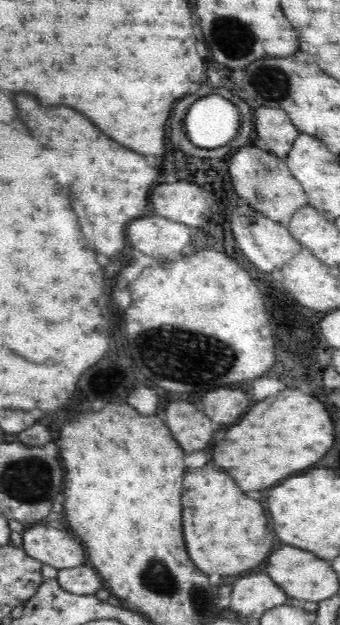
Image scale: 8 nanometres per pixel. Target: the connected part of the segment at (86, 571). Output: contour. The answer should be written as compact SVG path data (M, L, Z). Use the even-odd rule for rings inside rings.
M76 566L58 570L57 582L65 591L76 595L92 595L102 589L97 571L88 566Z

